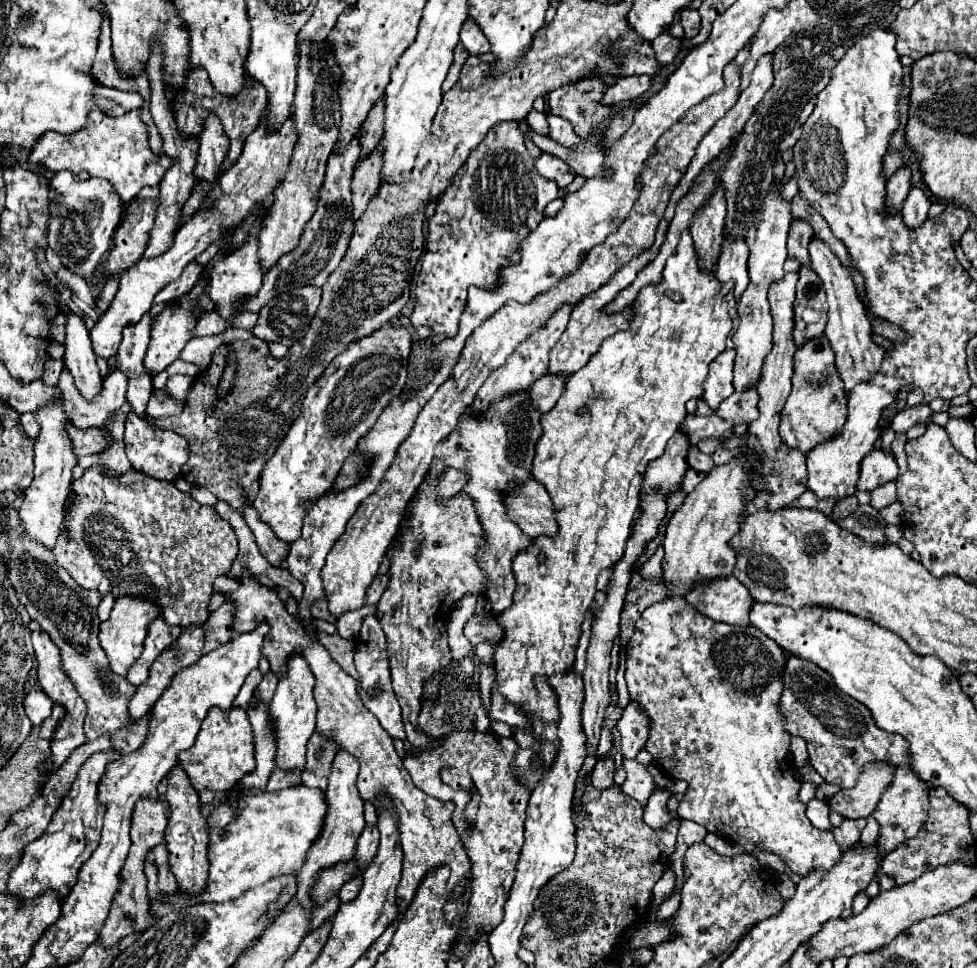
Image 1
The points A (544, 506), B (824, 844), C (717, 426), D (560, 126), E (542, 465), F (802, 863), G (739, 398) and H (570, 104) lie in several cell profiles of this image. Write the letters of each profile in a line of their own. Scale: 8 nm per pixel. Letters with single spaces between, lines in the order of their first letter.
A
B F
C G
D
E
H

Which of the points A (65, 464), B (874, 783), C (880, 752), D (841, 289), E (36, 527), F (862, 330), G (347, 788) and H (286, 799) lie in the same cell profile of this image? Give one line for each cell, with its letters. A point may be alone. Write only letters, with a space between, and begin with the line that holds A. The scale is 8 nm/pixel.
A E
B
C
D F
G
H

